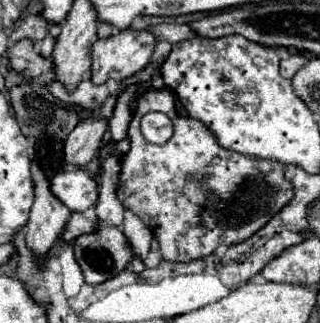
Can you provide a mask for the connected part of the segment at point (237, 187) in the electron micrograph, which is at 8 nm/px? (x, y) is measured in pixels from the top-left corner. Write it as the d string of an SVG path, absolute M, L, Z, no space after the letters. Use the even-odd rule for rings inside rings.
M169 89L145 91L137 99L129 139L131 149L121 159L119 197L153 229L167 261L187 263L211 255L221 243L241 243L293 199L281 163L251 159L221 147L201 121L175 115L175 95ZM151 111L165 113L175 125L175 135L165 145L145 141L139 131L141 117Z

